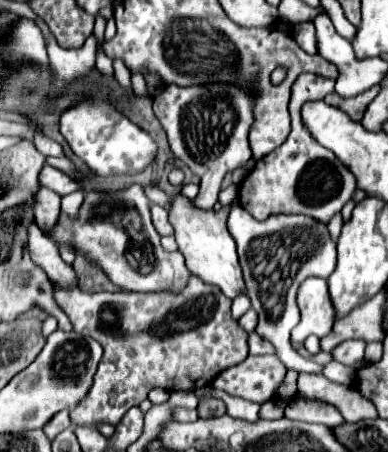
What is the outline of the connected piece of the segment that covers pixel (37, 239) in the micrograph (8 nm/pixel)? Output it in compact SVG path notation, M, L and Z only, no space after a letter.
M32 223L30 231L28 231L28 251L30 251L30 257L34 259L34 263L38 267L42 267L46 271L46 275L60 287L70 287L70 285L78 283L72 267L62 261L62 257L58 253L58 245L50 237L46 237L36 227L36 223Z

